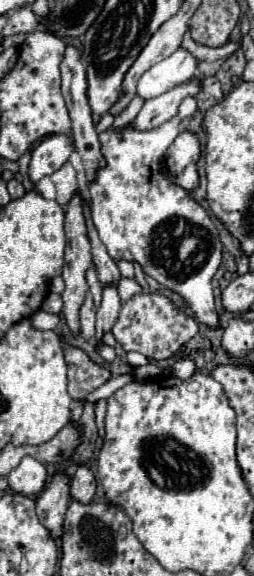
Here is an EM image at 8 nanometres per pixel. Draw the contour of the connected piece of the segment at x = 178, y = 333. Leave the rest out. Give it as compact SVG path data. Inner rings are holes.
M139 293L131 297L127 303L123 303L119 319L113 327L113 335L125 351L139 351L147 359L155 361L173 357L197 333L197 321L189 317L185 311L177 309L165 295L159 293Z

